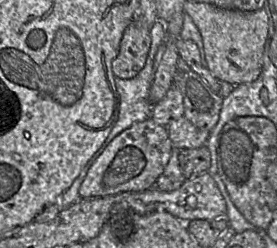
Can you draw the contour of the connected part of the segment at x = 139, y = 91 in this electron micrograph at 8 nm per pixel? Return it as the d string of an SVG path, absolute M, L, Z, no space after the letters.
M151 41L145 66L135 77L122 79L116 76L116 89L120 96L120 113L106 140L106 145L132 124L149 119L152 109L149 95L156 72L155 57L159 47Z

